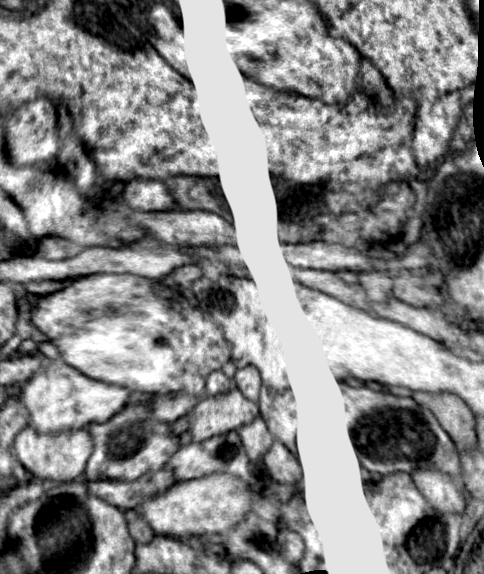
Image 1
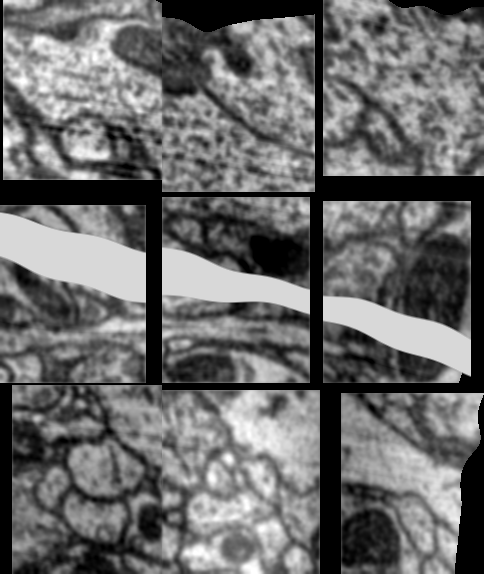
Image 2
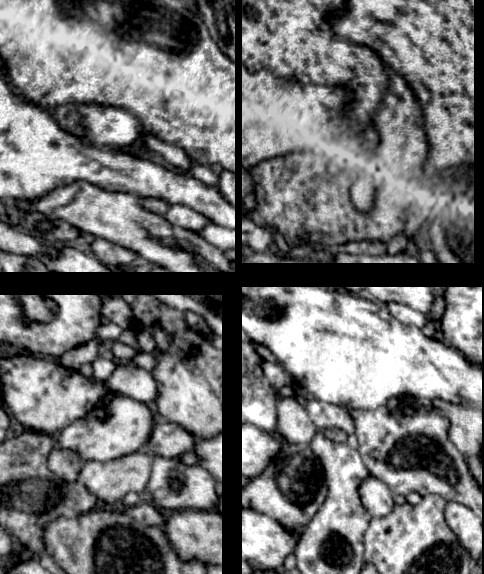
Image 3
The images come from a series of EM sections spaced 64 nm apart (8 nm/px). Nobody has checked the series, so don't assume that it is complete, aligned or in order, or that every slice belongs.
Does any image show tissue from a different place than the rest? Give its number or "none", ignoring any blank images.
none

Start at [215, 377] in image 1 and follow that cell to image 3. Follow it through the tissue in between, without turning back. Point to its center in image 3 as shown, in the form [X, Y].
[295, 425]

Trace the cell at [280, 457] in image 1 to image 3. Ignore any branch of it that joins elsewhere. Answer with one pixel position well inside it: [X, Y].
[378, 500]

